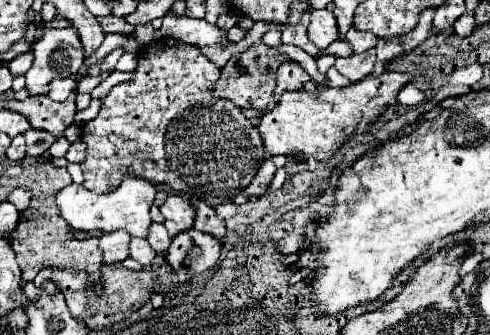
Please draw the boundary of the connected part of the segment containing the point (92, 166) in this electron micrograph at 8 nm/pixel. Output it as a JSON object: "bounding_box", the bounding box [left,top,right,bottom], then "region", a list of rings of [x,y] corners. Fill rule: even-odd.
{"bounding_box":[81,40,265,206],"region":[[[159,40],[155,44],[149,44],[145,46],[141,52],[139,52],[139,62],[137,62],[137,68],[131,76],[131,80],[127,82],[121,82],[117,86],[113,86],[109,90],[109,94],[103,98],[103,104],[101,104],[101,110],[97,114],[97,118],[81,124],[81,142],[87,146],[87,156],[85,160],[81,162],[81,170],[83,170],[83,176],[85,176],[85,182],[83,186],[95,194],[103,194],[107,190],[115,190],[123,176],[125,174],[135,174],[139,178],[145,178],[145,180],[151,180],[151,182],[157,182],[157,184],[167,184],[171,186],[175,192],[179,194],[189,194],[189,196],[197,196],[197,198],[207,198],[211,200],[211,206],[217,206],[217,204],[223,204],[223,202],[231,202],[255,176],[259,164],[265,160],[265,152],[263,152],[263,142],[261,142],[261,136],[259,132],[255,130],[253,122],[247,120],[241,112],[241,108],[237,108],[235,104],[227,102],[227,100],[219,100],[211,94],[211,88],[213,88],[213,82],[215,78],[219,78],[219,68],[205,56],[201,54],[201,50],[197,46],[191,46],[191,44],[183,44],[183,42],[167,42],[167,40]],[[139,152],[145,152],[149,158],[141,160],[139,158]]]}

